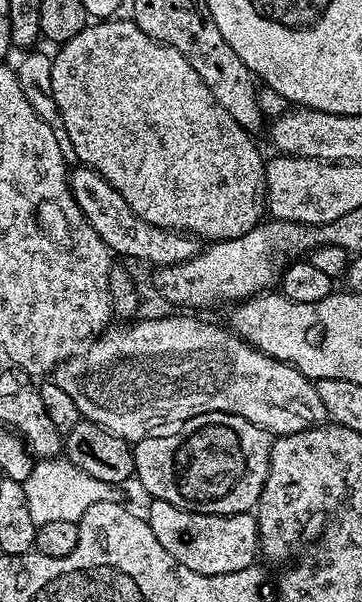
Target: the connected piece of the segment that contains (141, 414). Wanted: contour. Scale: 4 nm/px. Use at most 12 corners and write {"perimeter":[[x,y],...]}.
{"perimeter":[[188,313],[109,326],[54,382],[129,445],[215,411],[276,437],[315,382]]}

